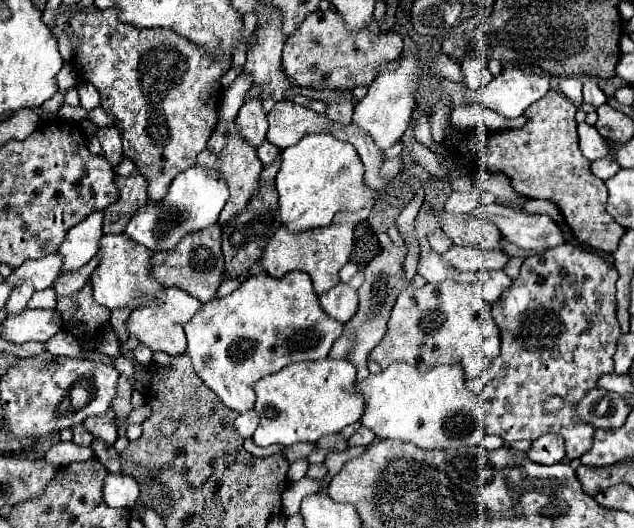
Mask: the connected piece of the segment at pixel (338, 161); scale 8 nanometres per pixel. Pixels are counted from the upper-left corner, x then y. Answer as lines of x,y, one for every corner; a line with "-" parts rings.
323,132
323,134
307,134
297,144
285,148
281,152
281,168
275,178
275,188
279,194
279,218
281,224
285,224
291,232
303,232
319,226
331,224
333,216
339,210
361,210
373,204
373,196
365,192
363,186
363,164
359,160
359,154
349,142
337,140
337,136

